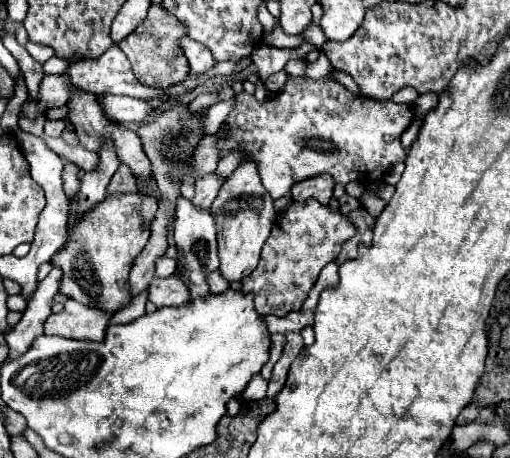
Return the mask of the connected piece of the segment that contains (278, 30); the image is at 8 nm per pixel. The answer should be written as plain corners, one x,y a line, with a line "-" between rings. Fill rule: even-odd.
279,24
263,40
265,44
277,48
297,48
304,43
302,35
287,35

